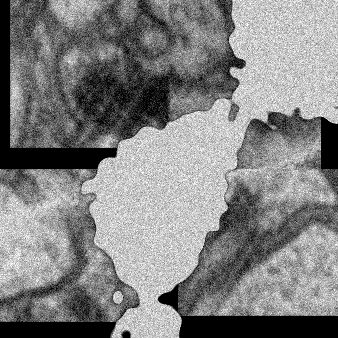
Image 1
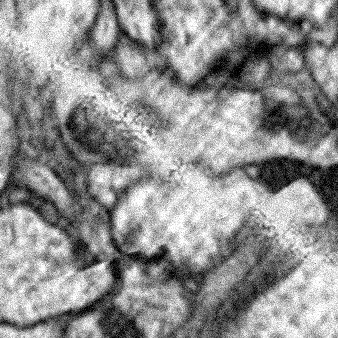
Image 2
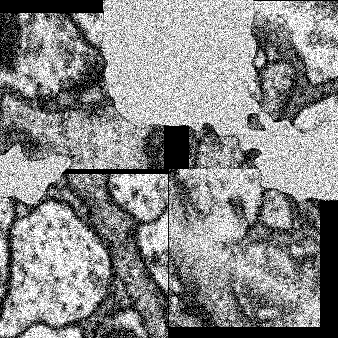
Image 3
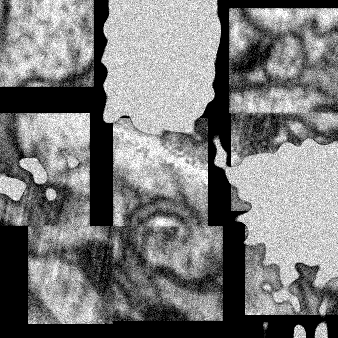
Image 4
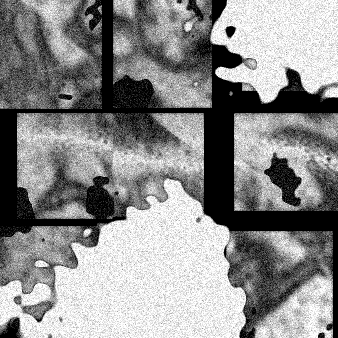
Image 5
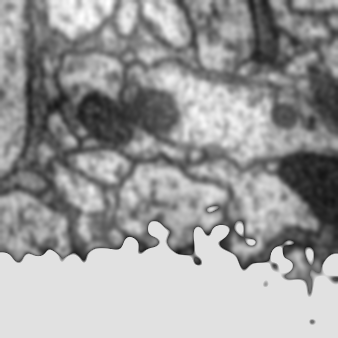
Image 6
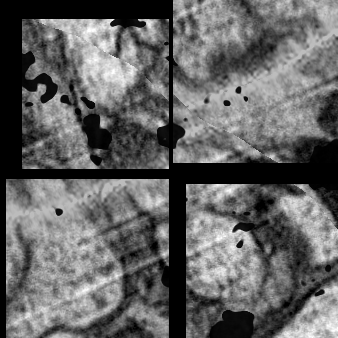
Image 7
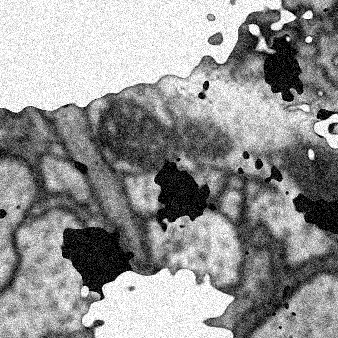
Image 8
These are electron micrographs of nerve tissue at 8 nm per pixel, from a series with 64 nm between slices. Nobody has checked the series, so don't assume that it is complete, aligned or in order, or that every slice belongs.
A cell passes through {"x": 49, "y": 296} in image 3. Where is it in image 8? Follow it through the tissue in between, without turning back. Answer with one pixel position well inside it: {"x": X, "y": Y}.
{"x": 65, "y": 282}

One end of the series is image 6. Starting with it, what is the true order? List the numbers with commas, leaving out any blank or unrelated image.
6, 1, 2, 5, 8, 7, 4, 3

